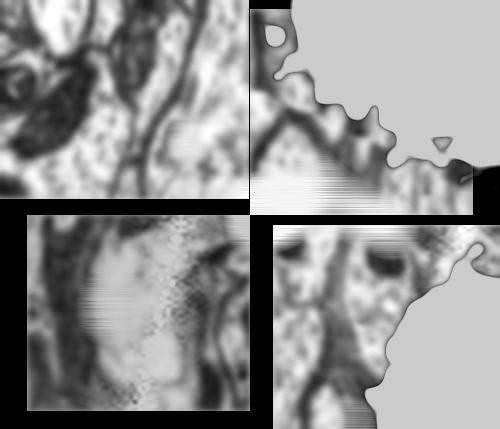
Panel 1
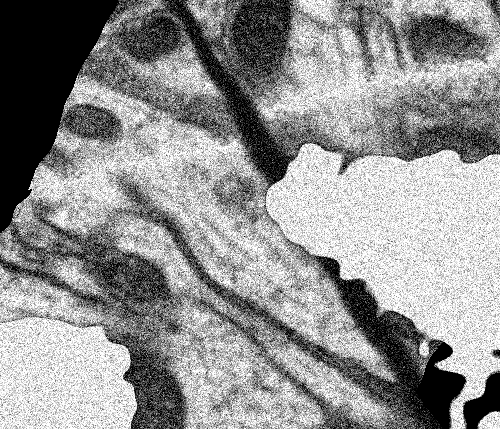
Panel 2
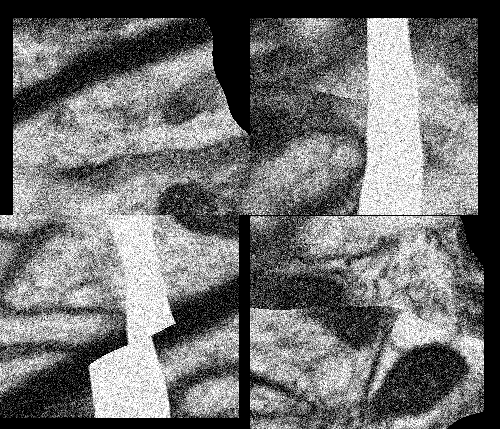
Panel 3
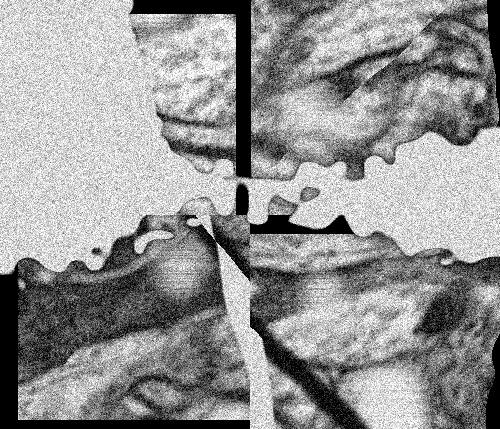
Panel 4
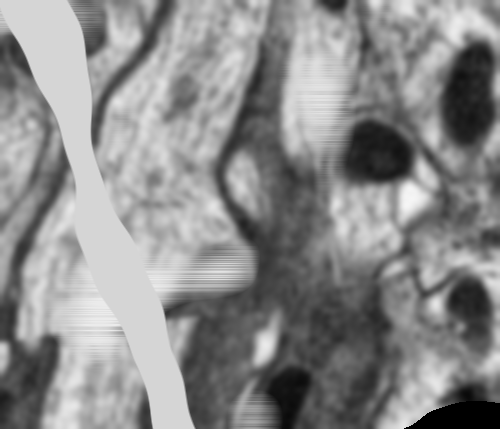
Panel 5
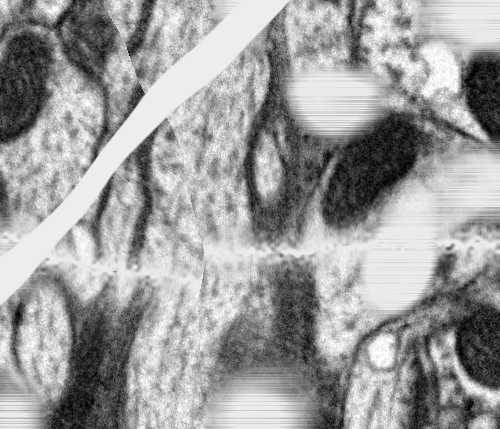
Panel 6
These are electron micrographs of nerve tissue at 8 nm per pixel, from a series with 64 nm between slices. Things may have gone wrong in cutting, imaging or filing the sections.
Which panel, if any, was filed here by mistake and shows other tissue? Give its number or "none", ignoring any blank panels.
none

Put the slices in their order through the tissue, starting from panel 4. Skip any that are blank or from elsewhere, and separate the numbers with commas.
4, 5, 2, 3, 1, 6

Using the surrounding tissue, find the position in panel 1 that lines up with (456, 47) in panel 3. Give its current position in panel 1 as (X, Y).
(114, 224)

